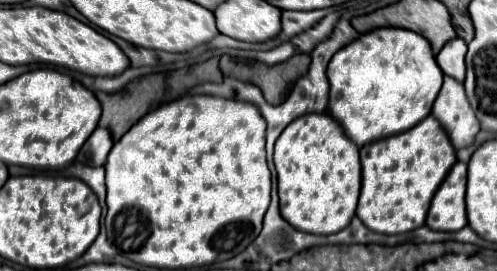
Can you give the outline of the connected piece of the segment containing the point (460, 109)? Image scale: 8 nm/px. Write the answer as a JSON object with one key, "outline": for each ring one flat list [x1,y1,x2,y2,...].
{"outline":[[444,76,442,90,432,106,432,116,446,130,456,150,468,148,476,142,476,134,480,132,480,122,476,120,476,114,468,104,464,86,458,80]]}

